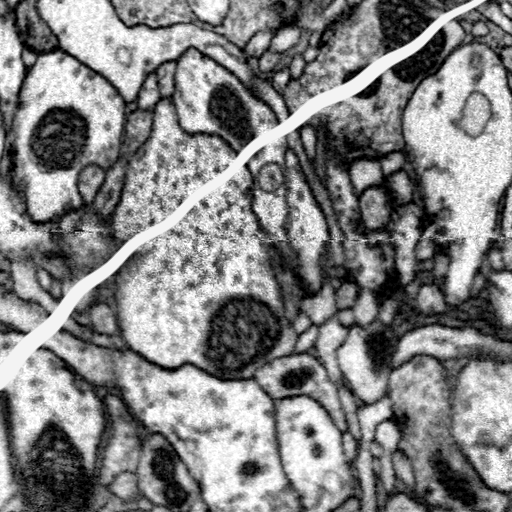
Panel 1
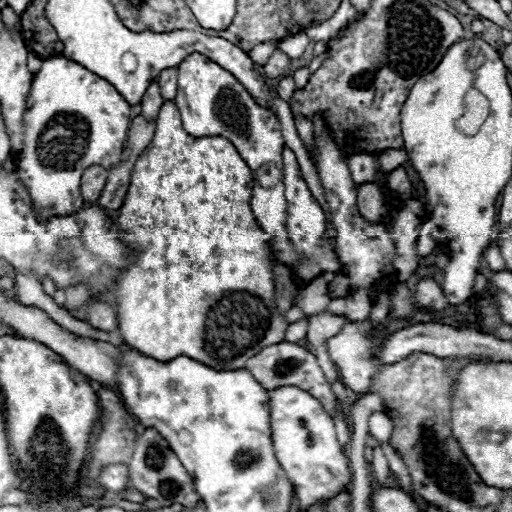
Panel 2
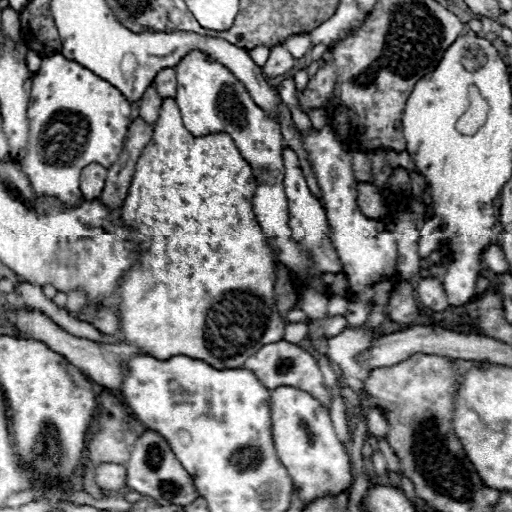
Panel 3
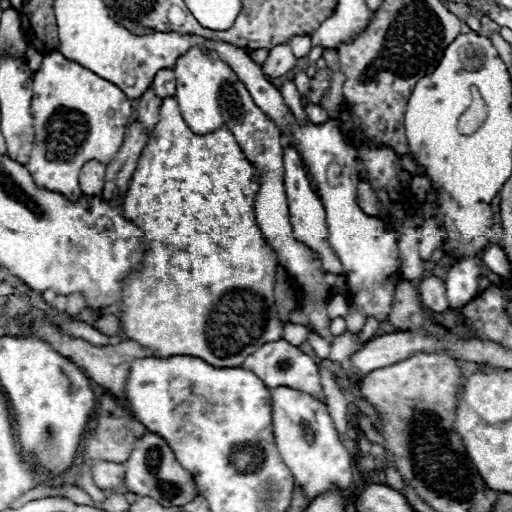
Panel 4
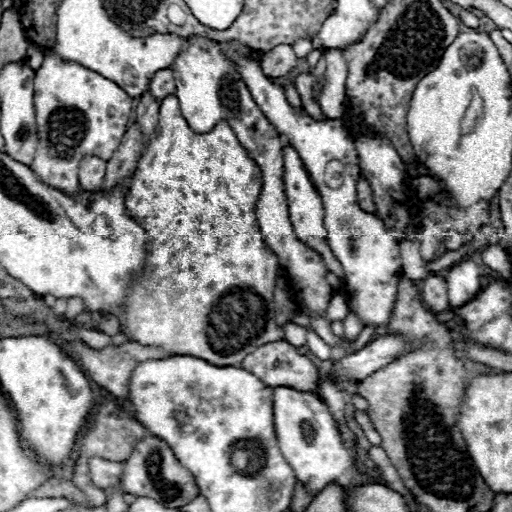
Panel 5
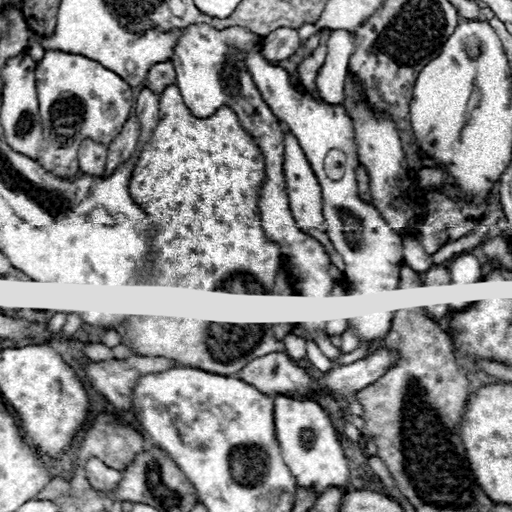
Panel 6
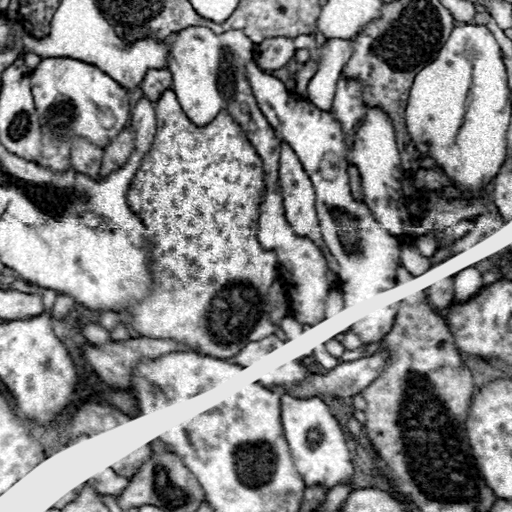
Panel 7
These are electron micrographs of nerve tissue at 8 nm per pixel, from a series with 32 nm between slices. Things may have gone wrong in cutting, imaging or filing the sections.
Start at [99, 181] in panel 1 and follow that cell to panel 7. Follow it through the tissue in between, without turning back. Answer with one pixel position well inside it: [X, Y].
[87, 156]

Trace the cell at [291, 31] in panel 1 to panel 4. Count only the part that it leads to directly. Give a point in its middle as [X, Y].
[302, 47]

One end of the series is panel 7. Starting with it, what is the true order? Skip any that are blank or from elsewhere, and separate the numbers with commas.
7, 6, 5, 4, 3, 2, 1

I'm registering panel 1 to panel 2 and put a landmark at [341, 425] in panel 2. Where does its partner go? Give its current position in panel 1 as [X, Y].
[348, 434]

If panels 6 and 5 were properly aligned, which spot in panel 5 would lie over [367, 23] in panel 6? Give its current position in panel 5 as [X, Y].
[366, 39]

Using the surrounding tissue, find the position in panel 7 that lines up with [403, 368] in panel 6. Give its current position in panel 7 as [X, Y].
[407, 363]

